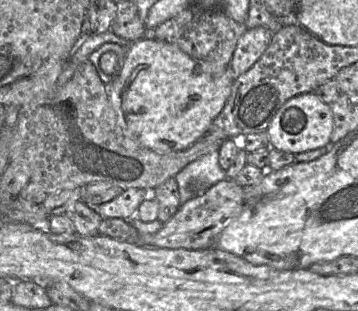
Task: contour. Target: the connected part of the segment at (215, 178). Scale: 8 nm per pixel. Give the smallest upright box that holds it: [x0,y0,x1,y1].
[174,150,227,206]

